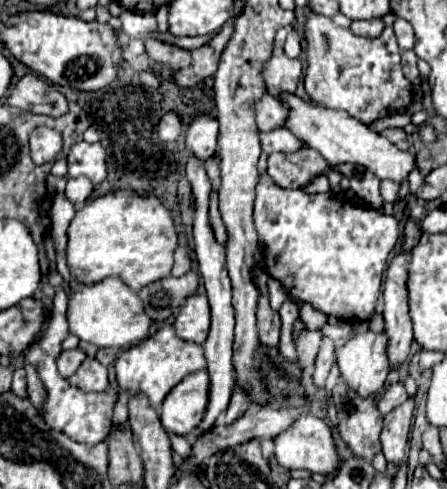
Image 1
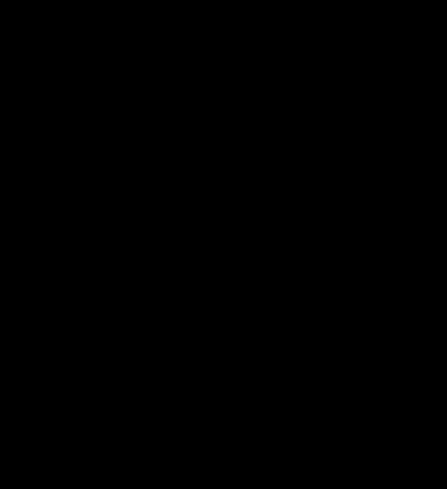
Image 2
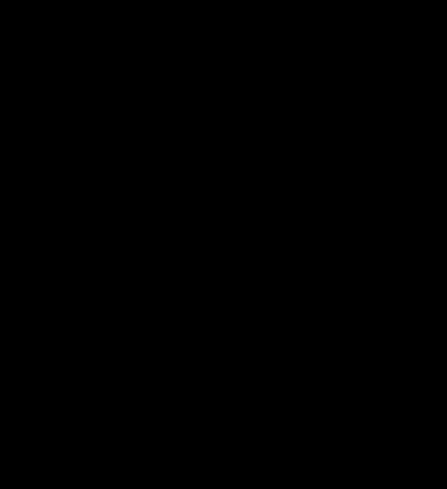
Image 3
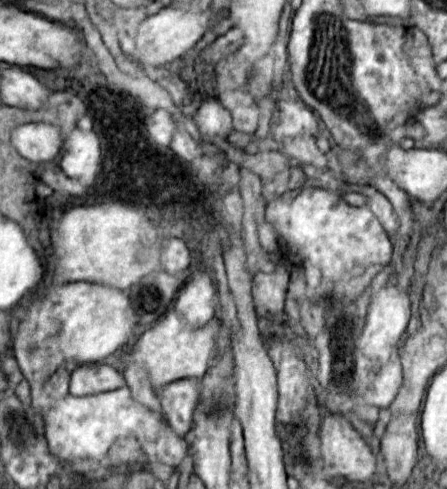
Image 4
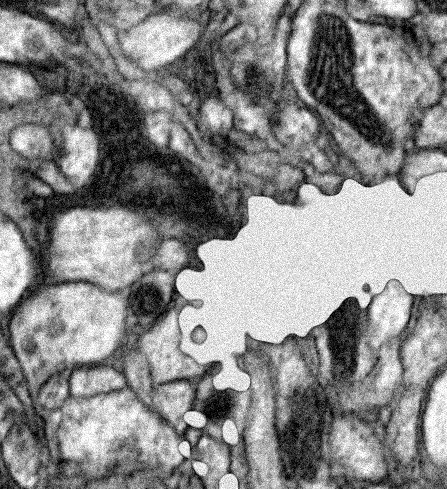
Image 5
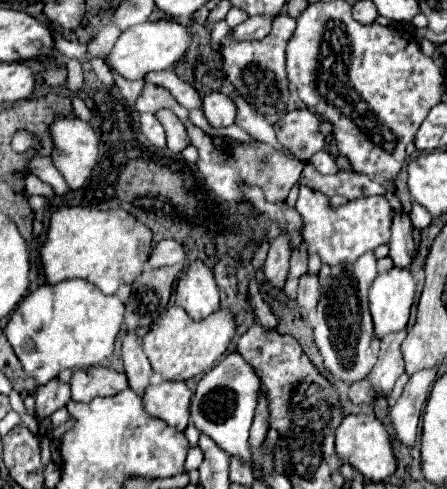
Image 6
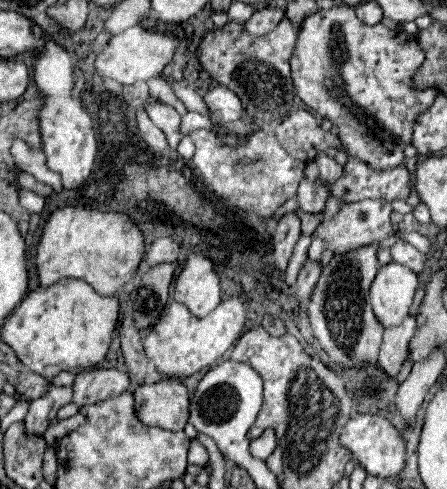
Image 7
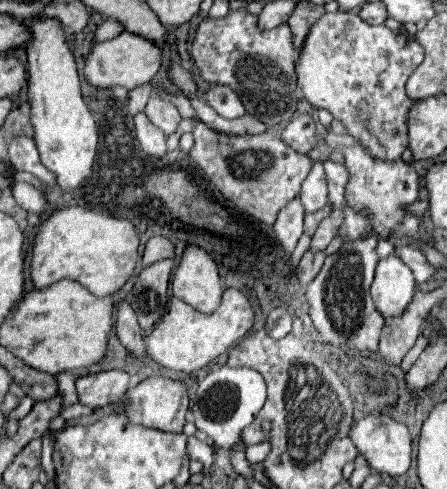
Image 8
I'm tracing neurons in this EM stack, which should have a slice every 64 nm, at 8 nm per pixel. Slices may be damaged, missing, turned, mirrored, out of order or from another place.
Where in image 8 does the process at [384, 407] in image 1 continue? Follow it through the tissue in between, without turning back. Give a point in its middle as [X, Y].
[399, 336]

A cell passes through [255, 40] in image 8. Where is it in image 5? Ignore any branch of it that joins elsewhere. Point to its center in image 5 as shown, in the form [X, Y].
[260, 73]

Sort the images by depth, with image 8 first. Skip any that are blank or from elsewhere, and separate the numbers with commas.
8, 7, 6, 5, 4, 1

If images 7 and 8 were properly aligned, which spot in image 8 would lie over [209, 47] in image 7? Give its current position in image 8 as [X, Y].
[209, 47]

